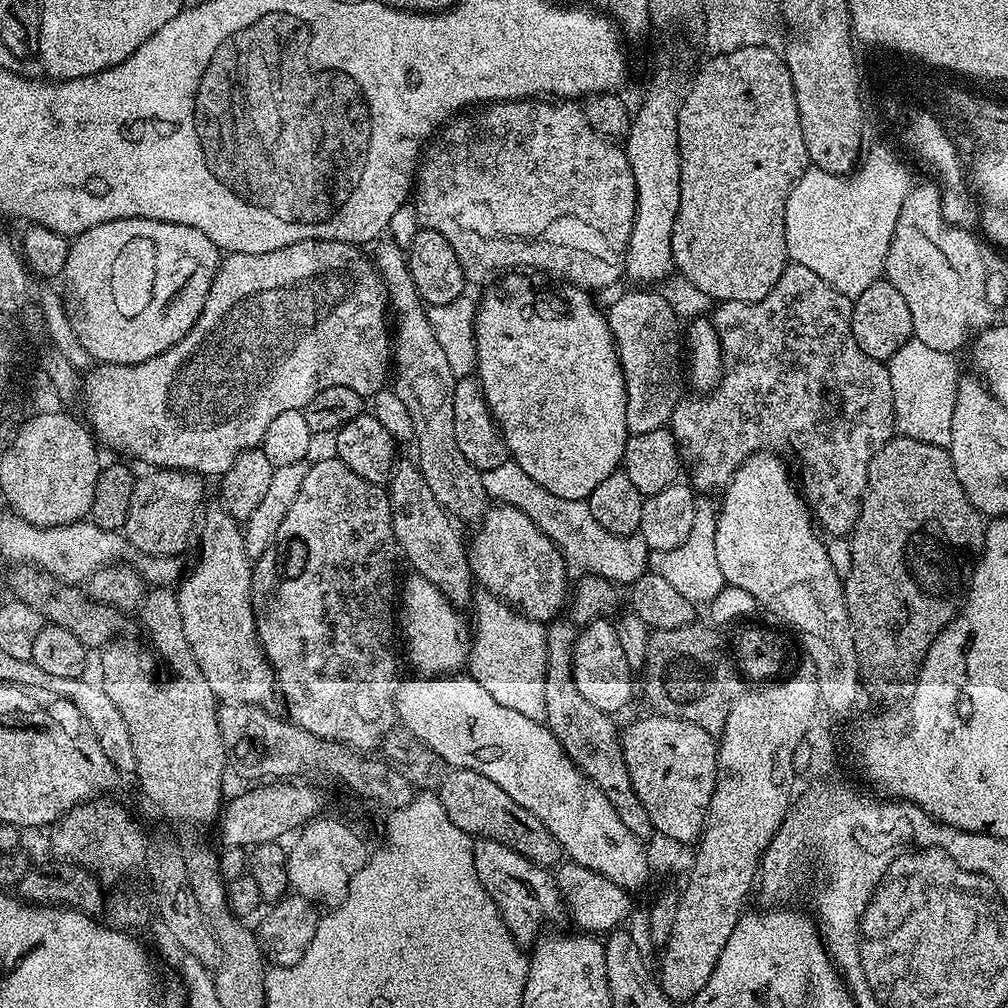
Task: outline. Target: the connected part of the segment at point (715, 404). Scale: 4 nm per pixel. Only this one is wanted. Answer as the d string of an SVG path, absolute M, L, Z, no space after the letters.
M789 262L782 270L778 282L774 282L774 290L770 290L770 294L766 294L766 298L762 298L758 302L726 300L717 303L710 319L717 330L721 342L721 353L724 355L723 376L720 384L707 394L701 395L698 398L701 400L681 399L680 403L676 405L676 409L673 410L670 421L670 431L672 437L676 440L676 449L680 451L680 463L685 469L692 468L691 487L700 494L710 494L706 492L716 491L716 493L719 493L727 488L728 483L732 481L732 475L743 466L746 458L750 458L756 452L781 450L780 448L784 448L789 444L796 451L797 458L800 459L798 488L804 497L804 501L808 503L815 523L825 533L828 531L827 535L829 537L851 537L852 531L856 529L856 523L858 522L870 462L874 458L874 454L878 454L878 450L882 450L882 446L886 446L886 442L890 442L893 436L897 435L894 390L890 386L888 365L883 360L870 358L870 354L866 354L866 350L862 350L862 346L858 346L858 342L854 342L852 300L846 294L834 290L834 286L830 286L830 282L818 278L818 274L814 274L814 270L810 270L801 264Z

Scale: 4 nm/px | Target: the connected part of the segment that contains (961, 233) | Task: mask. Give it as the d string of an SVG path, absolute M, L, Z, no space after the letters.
M917 183L906 194L884 263L884 276L910 306L913 337L933 350L959 353L964 343L993 323L994 311L984 308L984 272L980 272L980 256L976 256L972 235L969 229L951 225L943 217L935 183Z

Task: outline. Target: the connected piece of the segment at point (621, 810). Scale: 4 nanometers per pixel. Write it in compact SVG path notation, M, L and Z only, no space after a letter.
M557 618L546 627L546 723L577 768L599 786L606 798L610 798L610 806L618 810L618 818L622 818L626 830L647 841L654 829L650 814L646 814L646 806L642 806L634 790L630 770L626 768L626 758L620 745L621 729L616 729L609 713L598 710L598 706L590 706L590 702L578 694L572 669L572 648L576 644L577 631L578 625L571 618Z

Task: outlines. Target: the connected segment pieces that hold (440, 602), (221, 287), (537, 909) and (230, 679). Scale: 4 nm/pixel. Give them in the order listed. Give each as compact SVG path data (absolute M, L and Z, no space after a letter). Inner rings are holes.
M409 575L398 596L398 632L404 635L408 656L424 676L456 674L465 667L470 651L470 632L464 629L457 605L451 604L426 577ZM404 588L404 593L403 592Z
M303 240L290 246L282 246L282 250L270 250L270 254L227 253L220 261L220 269L216 271L216 280L210 286L210 294L206 294L202 314L198 314L194 326L178 343L170 346L170 350L137 364L97 363L83 377L84 412L88 415L86 424L94 433L95 439L103 447L105 444L116 452L125 452L128 456L145 460L148 466L156 470L170 468L199 474L204 478L219 478L226 470L230 470L230 466L234 466L234 458L238 458L240 452L263 445L266 426L270 426L270 422L274 422L278 414L283 414L286 410L303 410L322 390L330 386L346 386L359 396L370 398L389 383L394 340L390 335L390 305L388 294L384 291L384 280L375 263L369 257L367 260L360 252L363 251L357 245L337 240Z
M477 839L472 845L472 853L478 882L482 882L494 906L498 906L502 922L506 922L510 934L521 946L535 945L542 932L540 927L562 912L562 897L553 873L547 867L510 850L510 846L502 846L502 842Z
M219 506L207 508L198 524L200 557L181 579L176 592L182 630L186 630L186 642L190 642L190 650L217 701L268 706L278 689L276 676L256 637L252 609L254 564L244 553L244 533L238 521Z

